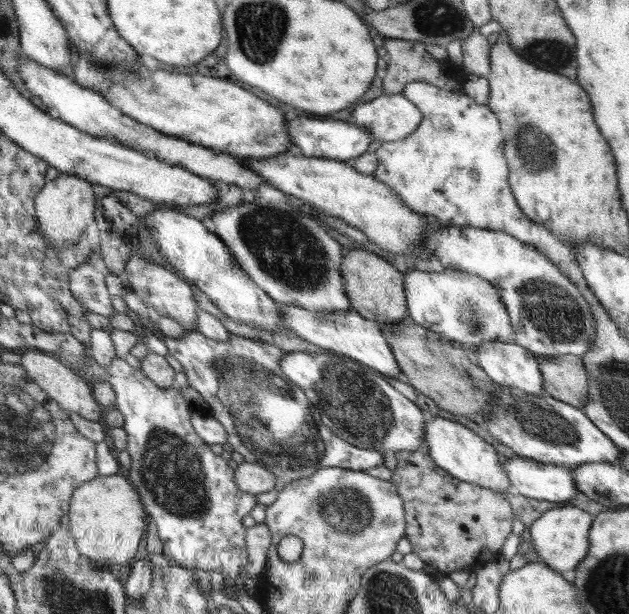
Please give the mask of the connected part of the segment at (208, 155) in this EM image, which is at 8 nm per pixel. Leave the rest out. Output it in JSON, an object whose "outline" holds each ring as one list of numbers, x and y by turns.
{"outline":[[19,56,17,61,17,70,21,78,24,80,25,86,34,94,43,100,44,104,49,108,54,108,59,113,59,119,66,123,72,123,73,126,77,127,78,130,84,131,86,134,102,136,102,139,115,139,117,143,121,143,125,147,133,147,135,151,142,152,147,155,148,152,154,154,154,158,172,165,181,165,185,170,202,176,204,179,210,180,221,180,229,184,239,186,239,188,248,188,249,190,257,189,259,184,263,184,264,180,258,174,255,174,254,170,249,167,242,165,240,160,226,153,215,152,214,150,201,147,197,144,191,144,182,140,181,138,163,134,157,132,150,126,141,124,137,120,132,119,130,116,125,116,118,108,115,108,101,93,94,91,90,88,82,87,77,81,75,81,71,75,55,73,52,69,45,68,35,61,25,57]]}

